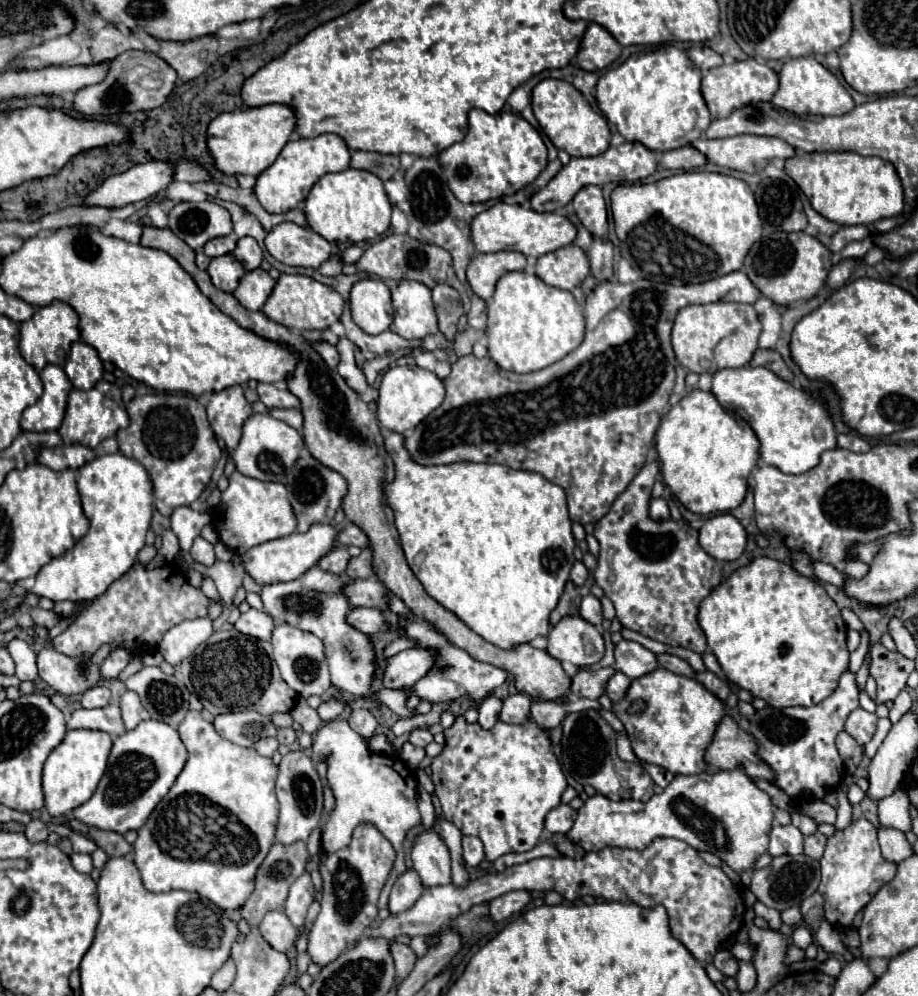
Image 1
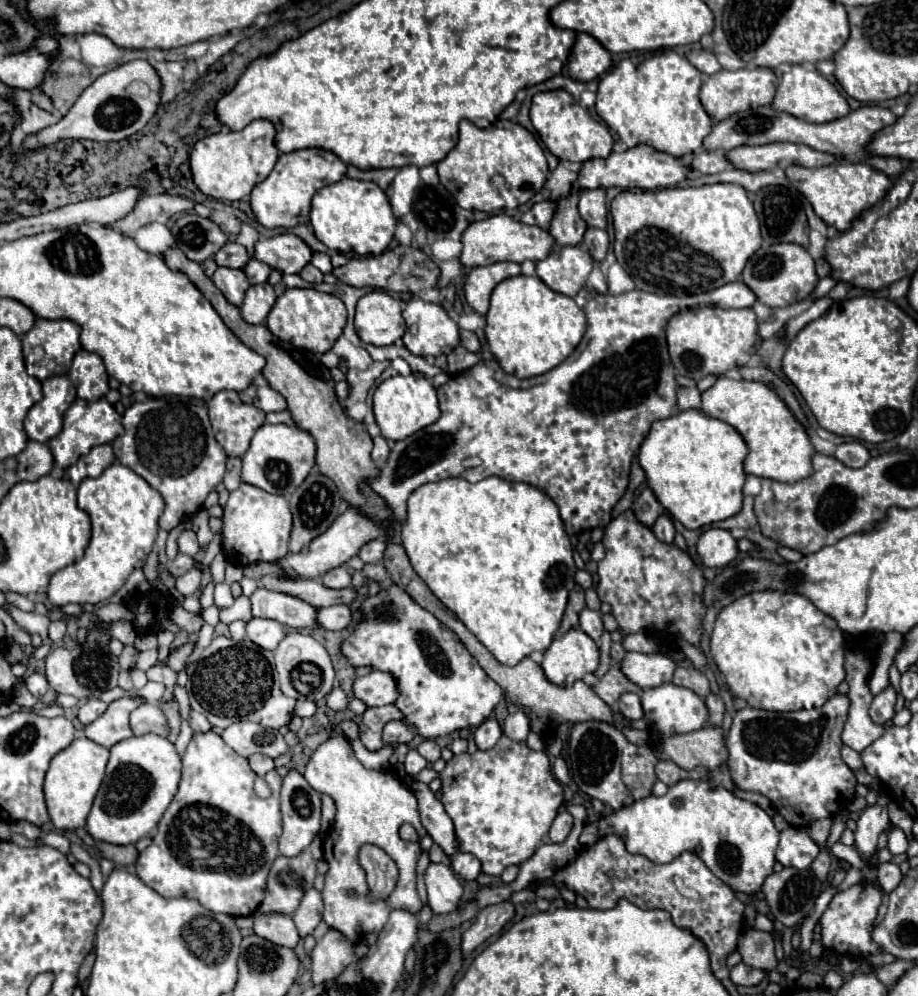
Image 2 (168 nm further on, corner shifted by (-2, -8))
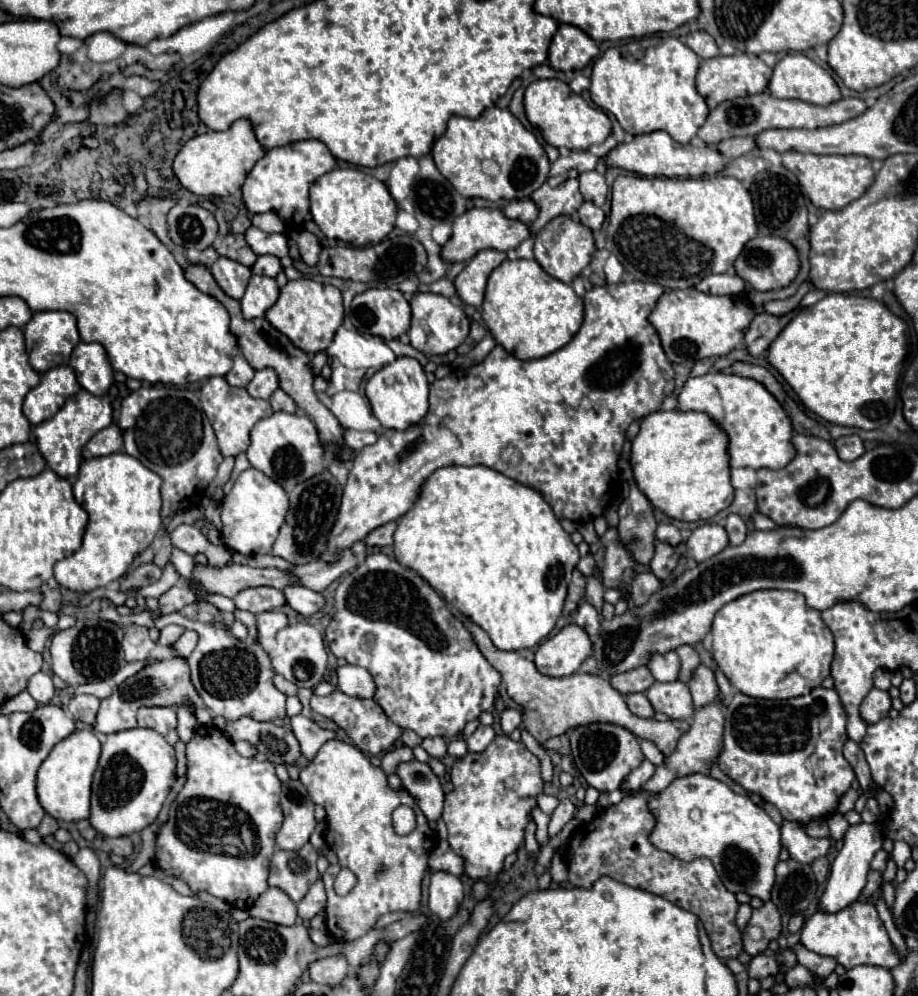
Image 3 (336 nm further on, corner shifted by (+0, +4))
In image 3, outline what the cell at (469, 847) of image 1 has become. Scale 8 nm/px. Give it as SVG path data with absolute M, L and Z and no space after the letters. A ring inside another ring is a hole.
M438 841L434 851L428 857L428 869L430 873L446 871L456 877L462 877L464 873L464 861L448 847L448 841Z

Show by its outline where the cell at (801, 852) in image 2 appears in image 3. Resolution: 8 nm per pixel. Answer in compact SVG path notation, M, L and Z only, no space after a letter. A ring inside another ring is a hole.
M784 821L782 823L782 845L790 851L790 857L794 861L810 865L812 861L828 855L830 839L808 837L800 823Z

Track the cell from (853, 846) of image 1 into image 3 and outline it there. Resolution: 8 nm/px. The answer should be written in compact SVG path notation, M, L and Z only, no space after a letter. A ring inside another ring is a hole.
M856 901L848 907L844 907L838 913L814 913L800 931L800 941L806 949L836 959L846 969L858 967L858 965L874 965L884 969L894 969L900 959L894 953L894 945L884 929L884 923L880 921L876 907L872 903Z

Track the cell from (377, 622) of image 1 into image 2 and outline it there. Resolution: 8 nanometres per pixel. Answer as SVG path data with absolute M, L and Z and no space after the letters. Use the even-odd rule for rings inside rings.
M346 605L318 609L318 623L330 631L342 631L352 625L352 611Z

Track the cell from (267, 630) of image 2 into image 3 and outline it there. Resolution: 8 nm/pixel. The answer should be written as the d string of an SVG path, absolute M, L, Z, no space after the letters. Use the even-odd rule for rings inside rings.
M264 611L258 617L260 637L274 637L280 629L288 625L288 617L282 611Z

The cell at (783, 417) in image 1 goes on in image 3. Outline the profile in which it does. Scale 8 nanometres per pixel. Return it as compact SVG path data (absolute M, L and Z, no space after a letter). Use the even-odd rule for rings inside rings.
M724 373L690 377L678 395L678 411L706 413L720 429L724 429L728 435L730 467L782 469L796 453L790 443L794 431L786 411L772 397L772 393L768 393L768 389L754 379Z

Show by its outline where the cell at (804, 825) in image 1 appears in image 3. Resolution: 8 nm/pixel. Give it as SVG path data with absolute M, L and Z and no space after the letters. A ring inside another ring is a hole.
M848 789L848 791L842 795L842 799L840 799L838 813L846 815L848 811L852 811L852 809L854 809L854 803L856 803L856 799L858 799L858 793L856 793L854 789Z

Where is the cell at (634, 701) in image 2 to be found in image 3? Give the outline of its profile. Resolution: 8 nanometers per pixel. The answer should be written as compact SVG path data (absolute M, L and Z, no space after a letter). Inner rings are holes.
M644 693L640 695L626 695L626 705L628 709L636 715L636 717L642 717L642 719L652 719L656 715L656 711L652 709L650 701L646 699Z

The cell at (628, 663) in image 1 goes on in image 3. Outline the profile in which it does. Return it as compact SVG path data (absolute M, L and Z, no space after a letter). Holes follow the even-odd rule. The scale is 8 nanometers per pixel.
M670 651L666 655L654 655L648 663L648 669L656 677L656 681L662 681L662 683L676 681L680 673L680 657L676 651Z

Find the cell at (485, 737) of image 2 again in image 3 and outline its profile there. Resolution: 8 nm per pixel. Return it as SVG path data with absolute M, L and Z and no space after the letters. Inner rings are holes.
M480 725L480 727L466 739L468 751L470 751L470 753L482 753L482 751L490 745L492 739L494 739L494 729Z

